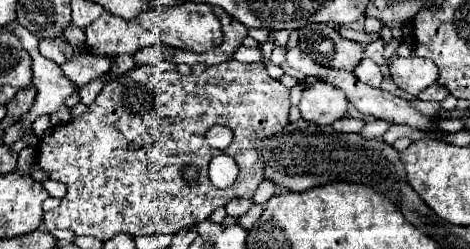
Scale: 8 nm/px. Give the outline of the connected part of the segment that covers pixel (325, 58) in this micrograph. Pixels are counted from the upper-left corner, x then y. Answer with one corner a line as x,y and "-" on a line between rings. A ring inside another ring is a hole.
306,25
300,29
302,41
298,47
320,67
330,67
330,69
344,69
344,71
354,71
354,67
362,61
364,57
364,47
360,43
348,41
336,33
334,27
330,25

